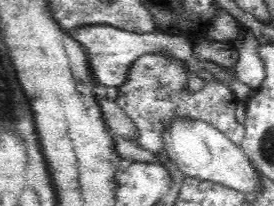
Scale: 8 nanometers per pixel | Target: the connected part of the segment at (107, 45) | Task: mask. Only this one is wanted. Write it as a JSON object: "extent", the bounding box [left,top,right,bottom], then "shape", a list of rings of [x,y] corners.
{"extent":[67,25,253,125],"shape":[[[110,25],[84,26],[71,29],[67,32],[68,37],[78,41],[86,51],[89,66],[91,66],[91,76],[100,86],[116,87],[124,84],[130,65],[145,54],[160,54],[174,57],[186,62],[187,89],[190,93],[197,92],[206,85],[200,76],[200,71],[208,71],[216,81],[224,83],[230,87],[232,93],[237,98],[234,116],[241,125],[245,122],[246,102],[249,94],[253,91],[250,86],[239,80],[233,69],[222,67],[213,61],[200,61],[193,55],[192,43],[184,35],[172,35],[170,32],[152,32],[152,34],[139,34],[123,29],[118,29]]]}

